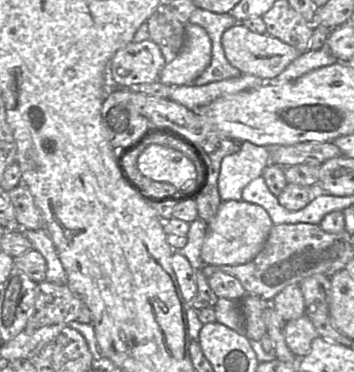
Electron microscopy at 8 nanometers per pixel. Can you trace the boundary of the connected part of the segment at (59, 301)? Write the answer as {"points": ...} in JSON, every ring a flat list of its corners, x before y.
{"points":[[46,280,37,283,35,304,23,331,72,321,92,324,91,313,83,301,65,284]]}

